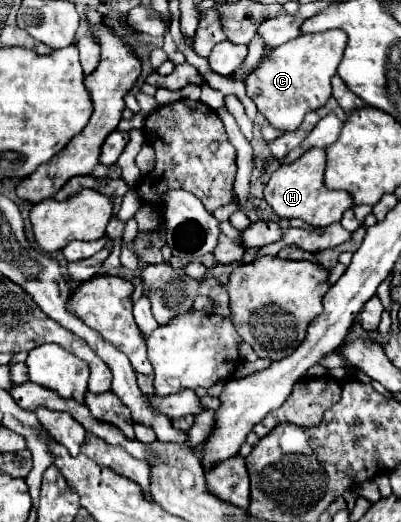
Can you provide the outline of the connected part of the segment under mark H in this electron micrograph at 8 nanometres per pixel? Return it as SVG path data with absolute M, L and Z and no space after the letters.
M313 148L297 158L293 164L283 164L273 172L265 186L265 200L279 218L299 218L313 226L329 226L339 222L343 212L353 208L353 196L345 190L329 190L323 182L325 174L325 150Z

